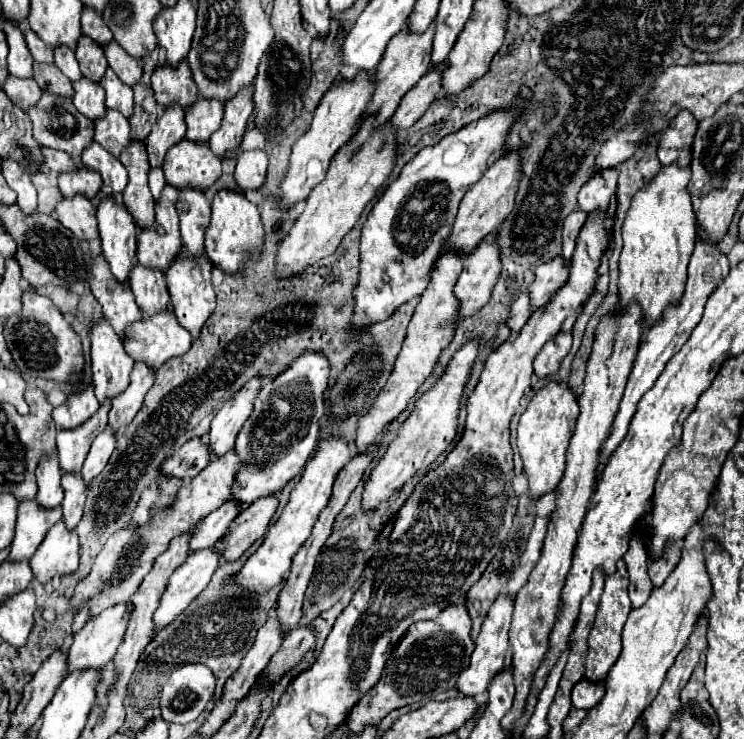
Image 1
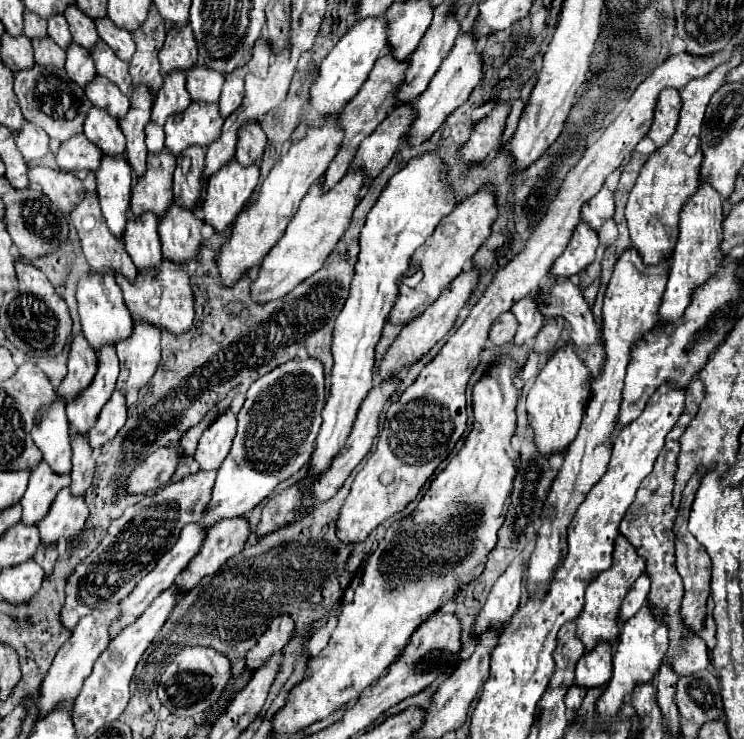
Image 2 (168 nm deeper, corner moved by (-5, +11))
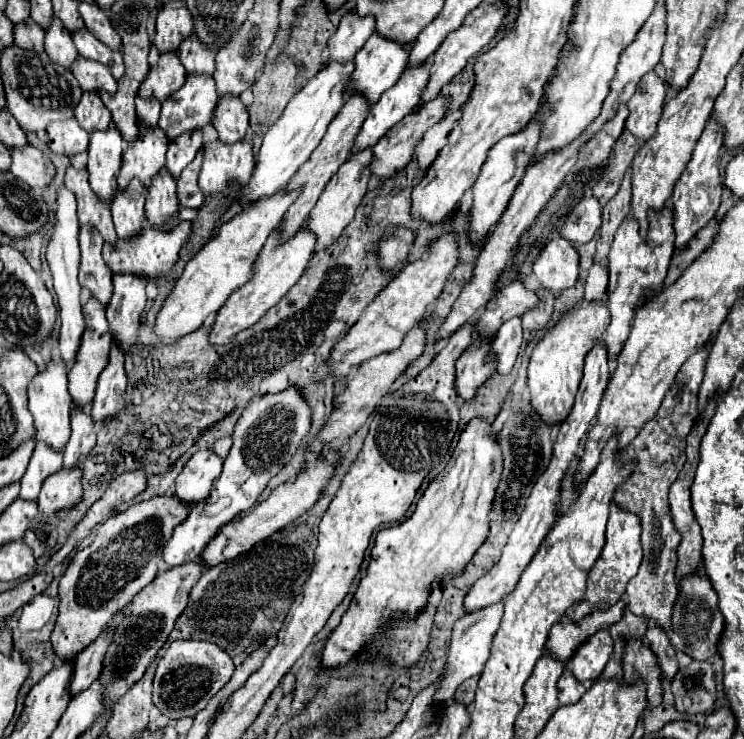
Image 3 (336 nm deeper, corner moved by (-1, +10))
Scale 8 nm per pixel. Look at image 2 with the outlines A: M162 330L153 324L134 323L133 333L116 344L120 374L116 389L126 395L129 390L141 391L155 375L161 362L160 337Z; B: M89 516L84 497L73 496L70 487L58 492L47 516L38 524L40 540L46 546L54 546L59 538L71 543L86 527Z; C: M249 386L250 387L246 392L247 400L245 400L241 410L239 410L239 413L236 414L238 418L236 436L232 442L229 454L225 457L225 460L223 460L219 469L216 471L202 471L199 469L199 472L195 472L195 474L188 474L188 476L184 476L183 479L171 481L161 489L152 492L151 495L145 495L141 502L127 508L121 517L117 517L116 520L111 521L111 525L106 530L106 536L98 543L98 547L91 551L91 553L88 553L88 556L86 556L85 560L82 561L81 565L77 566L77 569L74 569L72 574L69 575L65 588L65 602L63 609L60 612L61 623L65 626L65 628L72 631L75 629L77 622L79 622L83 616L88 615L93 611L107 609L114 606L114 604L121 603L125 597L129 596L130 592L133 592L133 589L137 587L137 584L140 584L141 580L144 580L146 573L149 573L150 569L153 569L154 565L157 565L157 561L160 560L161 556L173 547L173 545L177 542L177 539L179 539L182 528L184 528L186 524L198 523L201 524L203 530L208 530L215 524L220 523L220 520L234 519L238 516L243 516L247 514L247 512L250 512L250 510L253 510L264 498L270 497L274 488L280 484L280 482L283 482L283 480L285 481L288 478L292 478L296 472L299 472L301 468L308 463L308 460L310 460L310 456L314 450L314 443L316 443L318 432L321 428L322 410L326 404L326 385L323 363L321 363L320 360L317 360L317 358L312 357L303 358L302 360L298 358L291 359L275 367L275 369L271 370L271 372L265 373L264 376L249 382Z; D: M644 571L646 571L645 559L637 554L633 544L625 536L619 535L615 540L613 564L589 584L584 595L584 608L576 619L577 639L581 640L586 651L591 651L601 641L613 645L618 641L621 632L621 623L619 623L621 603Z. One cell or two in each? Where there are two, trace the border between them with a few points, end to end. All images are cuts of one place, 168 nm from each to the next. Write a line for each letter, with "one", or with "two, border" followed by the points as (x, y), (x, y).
A: one
B: one
C: two, border (216, 470), (212, 491), (199, 522)
D: one

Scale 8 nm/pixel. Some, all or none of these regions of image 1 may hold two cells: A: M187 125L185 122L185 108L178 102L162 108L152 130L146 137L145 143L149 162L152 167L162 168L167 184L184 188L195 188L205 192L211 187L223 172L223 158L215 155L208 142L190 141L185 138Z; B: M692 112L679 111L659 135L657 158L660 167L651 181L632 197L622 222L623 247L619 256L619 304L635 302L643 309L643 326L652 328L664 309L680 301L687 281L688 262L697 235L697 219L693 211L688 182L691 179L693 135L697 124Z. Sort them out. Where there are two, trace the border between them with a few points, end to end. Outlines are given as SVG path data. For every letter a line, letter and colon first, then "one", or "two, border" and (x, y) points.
A: two, border (185, 138), (174, 143), (167, 150), (163, 156), (161, 167)
B: two, border (660, 166), (672, 162), (677, 162), (682, 166), (689, 166)

